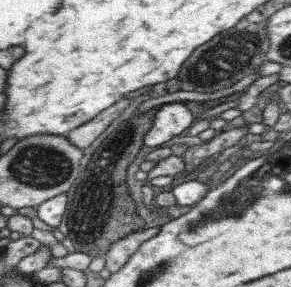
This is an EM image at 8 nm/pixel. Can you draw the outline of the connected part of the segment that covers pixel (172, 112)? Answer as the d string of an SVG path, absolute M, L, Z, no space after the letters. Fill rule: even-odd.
M169 102L158 109L152 127L145 133L144 146L158 149L163 143L190 128L196 120L183 102Z

